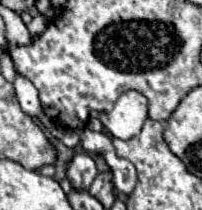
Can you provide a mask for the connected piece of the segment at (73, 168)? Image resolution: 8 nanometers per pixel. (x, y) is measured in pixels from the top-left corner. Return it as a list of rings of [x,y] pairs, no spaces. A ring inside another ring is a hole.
[[[74,152],[66,162],[66,178],[70,180],[74,190],[88,190],[96,174],[96,164],[86,152]]]

